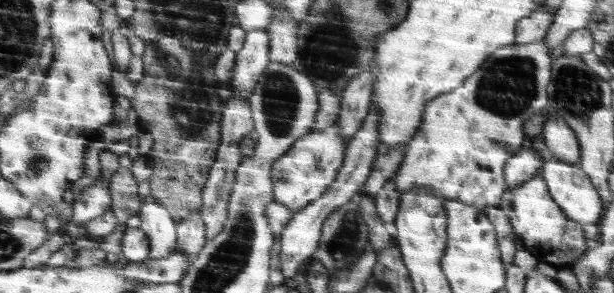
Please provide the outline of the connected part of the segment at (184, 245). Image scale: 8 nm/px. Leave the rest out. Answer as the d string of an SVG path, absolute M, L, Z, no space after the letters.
M201 212L191 214L181 222L176 223L176 247L190 257L191 264L205 246L205 226Z

